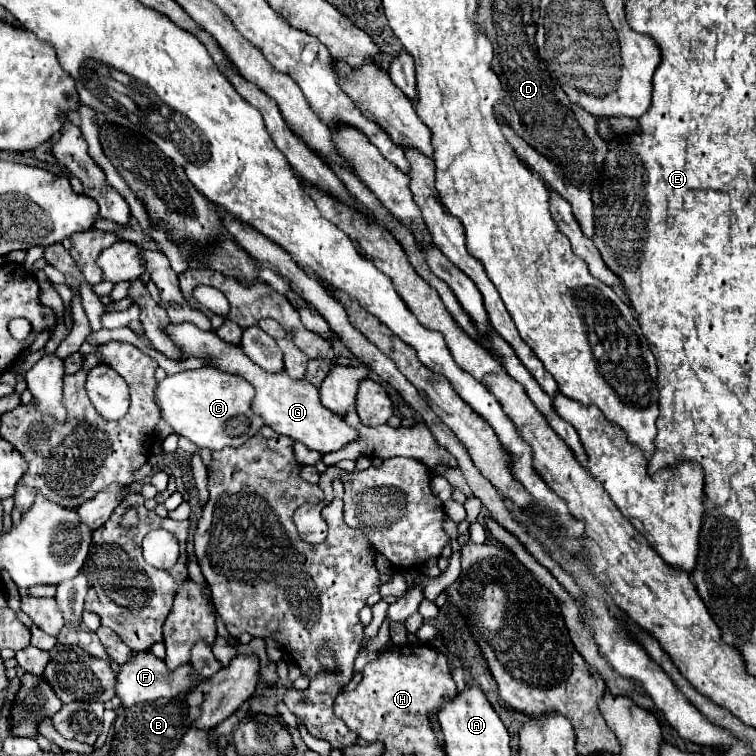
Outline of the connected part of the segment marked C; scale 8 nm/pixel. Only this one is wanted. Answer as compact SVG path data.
M214 367L182 371L166 377L154 397L160 405L162 419L174 427L176 435L184 435L198 447L208 447L210 451L240 447L264 425L264 421L250 409L254 387L238 375L224 373Z

